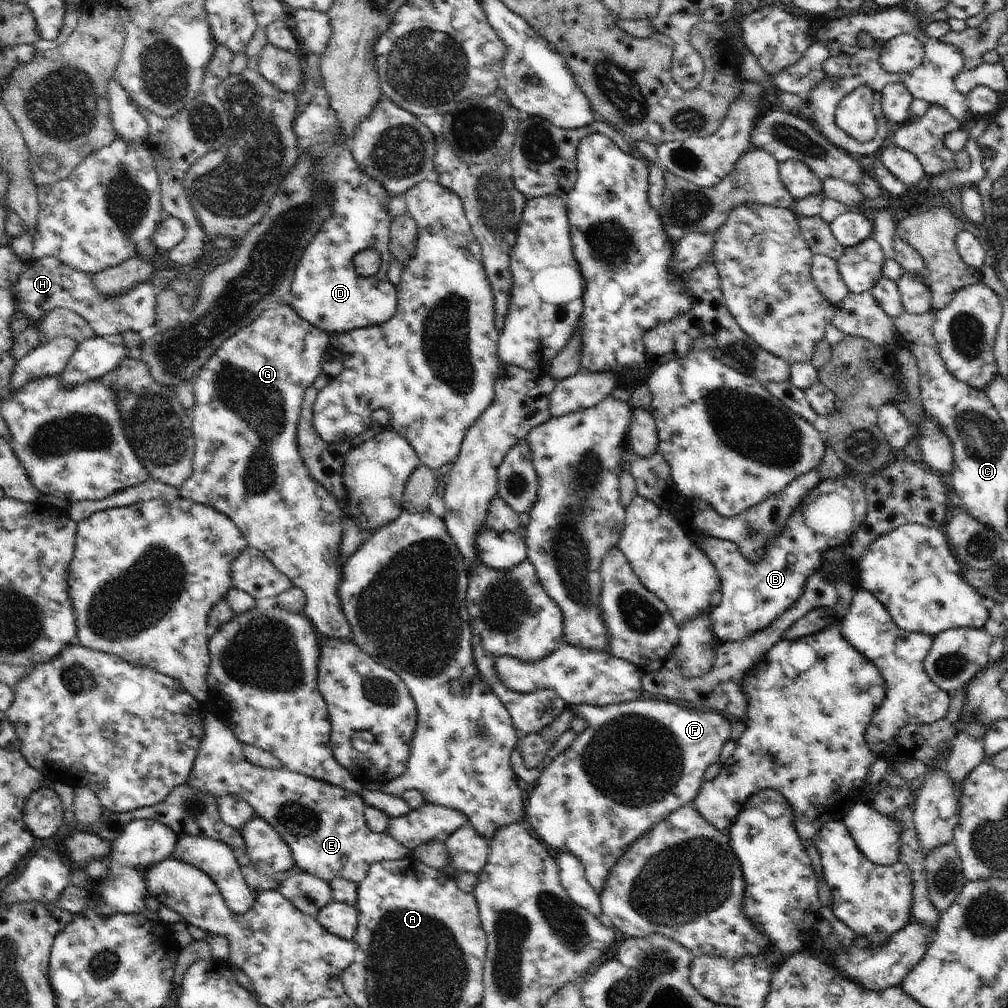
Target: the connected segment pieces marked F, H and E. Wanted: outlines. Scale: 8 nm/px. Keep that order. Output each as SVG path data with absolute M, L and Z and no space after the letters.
M642 697L602 707L568 705L567 710L586 720L588 726L568 750L556 756L542 772L524 814L532 826L532 834L537 834L544 844L560 852L570 852L582 862L586 880L600 894L608 872L620 862L628 846L652 830L660 820L696 798L707 768L720 760L721 751L731 736L733 720L720 712L700 707L690 710L664 700L644 700Z
M44 256L42 260L34 261L22 274L18 283L10 288L14 293L15 304L26 318L35 325L56 308L72 310L84 318L97 336L120 337L126 331L136 331L152 328L156 324L156 294L154 281L140 282L134 288L120 291L120 296L104 298L100 288L94 283L92 272L76 270L60 262L58 258Z
M210 707L207 708L204 716L204 736L200 740L196 760L186 783L204 794L212 794L216 800L224 796L240 796L244 802L248 802L255 816L266 820L282 836L295 859L296 869L308 872L328 883L335 879L360 883L368 876L368 870L372 864L400 860L413 854L406 846L402 846L398 840L394 840L388 834L375 833L368 829L364 816L364 808L367 805L360 794L354 794L350 790L333 786L324 780L317 780L285 768L266 769L248 762L244 758L244 745L240 743L232 730L219 720L218 715Z

